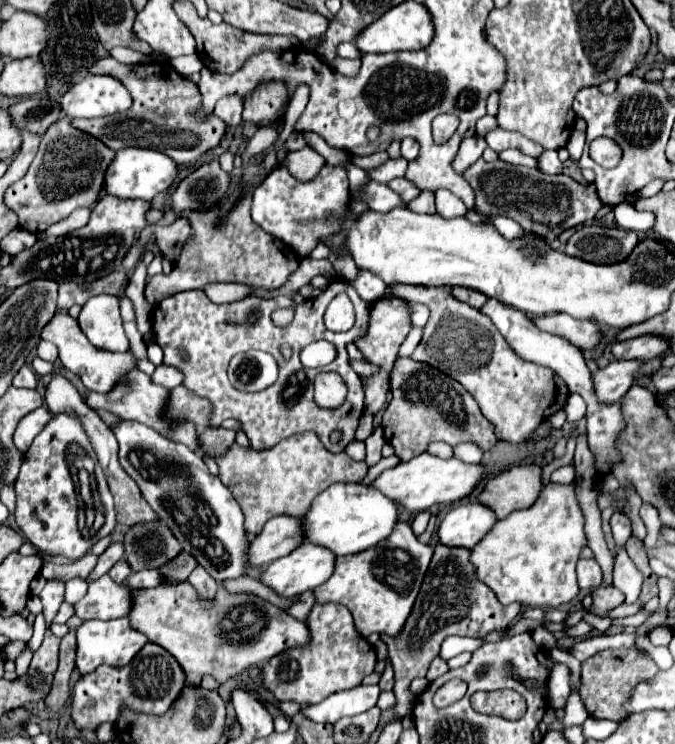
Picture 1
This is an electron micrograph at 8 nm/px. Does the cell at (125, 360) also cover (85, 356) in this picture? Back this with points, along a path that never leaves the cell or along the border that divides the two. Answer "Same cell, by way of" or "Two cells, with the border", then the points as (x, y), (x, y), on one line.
Same cell, by way of (105, 362)

